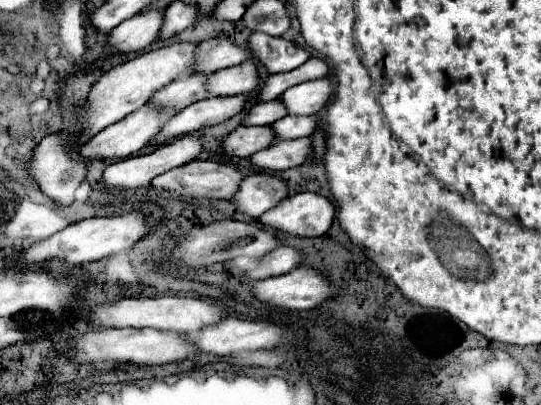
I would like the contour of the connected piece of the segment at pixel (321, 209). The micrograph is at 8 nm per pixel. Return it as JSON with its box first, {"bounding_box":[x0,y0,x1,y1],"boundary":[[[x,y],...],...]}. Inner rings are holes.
{"bounding_box":[257,193,335,237],"boundary":[[[297,193],[285,197],[263,213],[257,221],[265,227],[273,227],[285,235],[293,237],[319,237],[327,233],[335,217],[335,207],[329,199],[317,193]]]}

